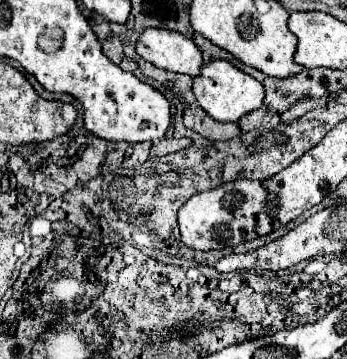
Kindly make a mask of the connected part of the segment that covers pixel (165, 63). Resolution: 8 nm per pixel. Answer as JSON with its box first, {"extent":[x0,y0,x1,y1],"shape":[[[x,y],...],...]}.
{"extent":[137,28,203,76],"shape":[[[145,28],[137,42],[137,54],[157,68],[197,76],[203,60],[195,42],[179,32]]]}

